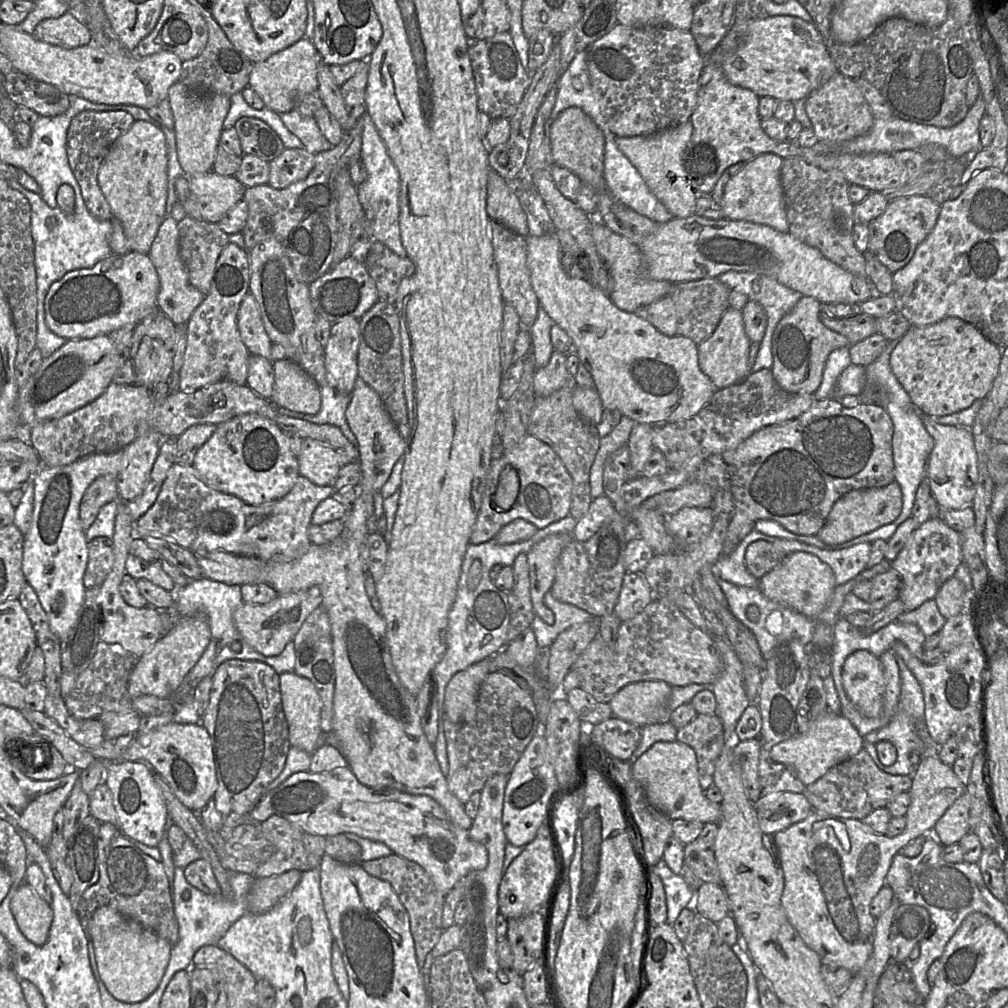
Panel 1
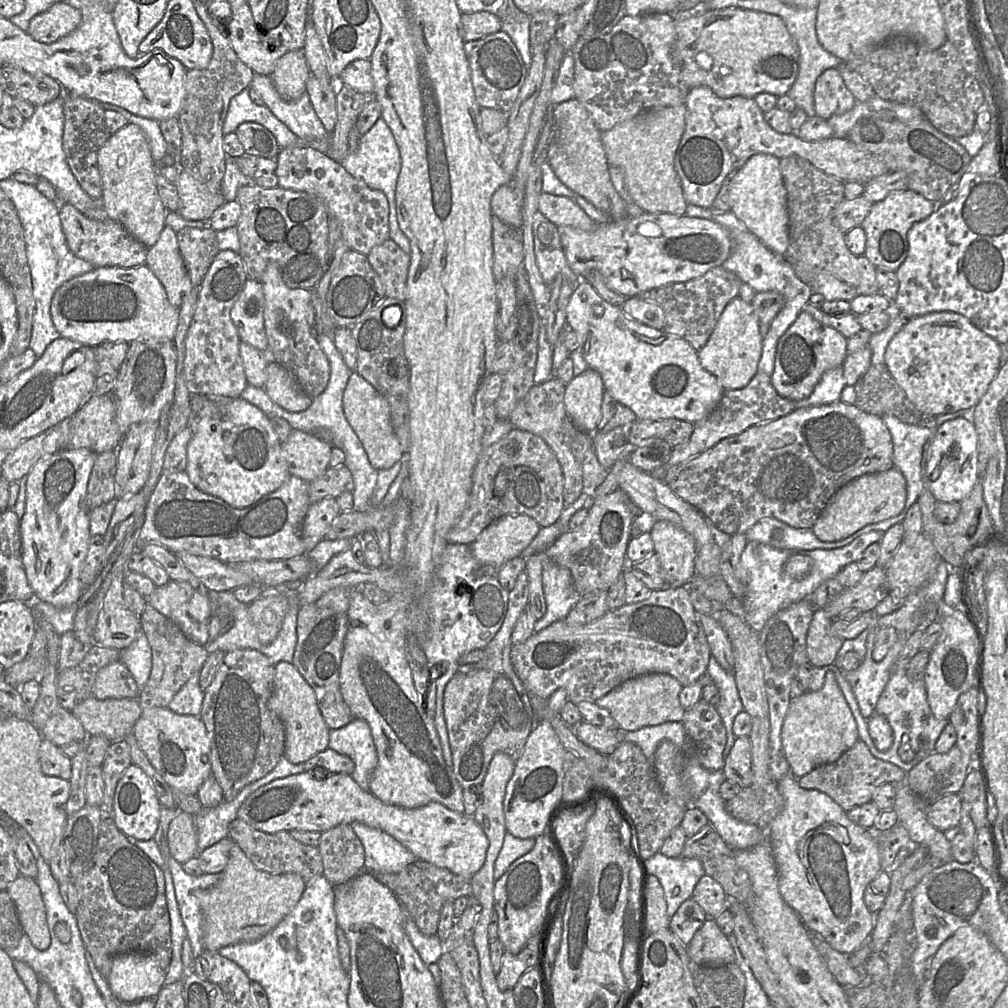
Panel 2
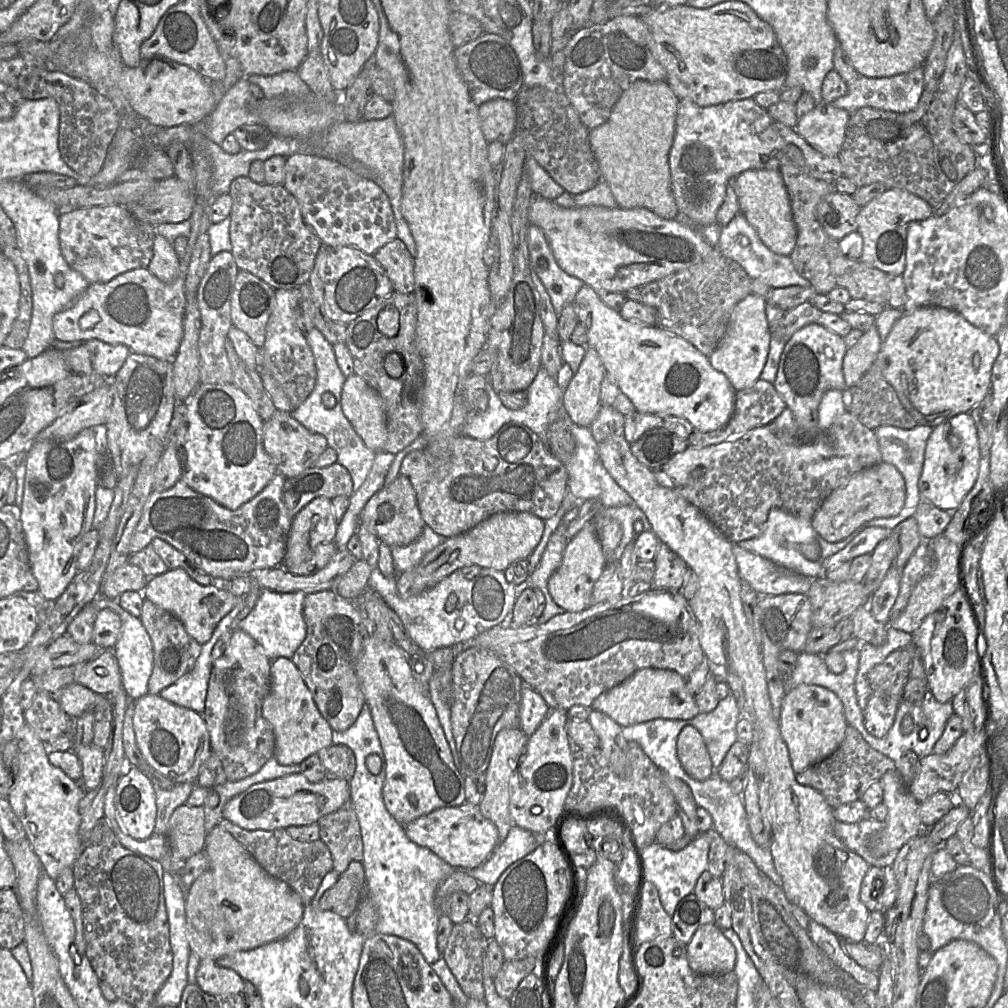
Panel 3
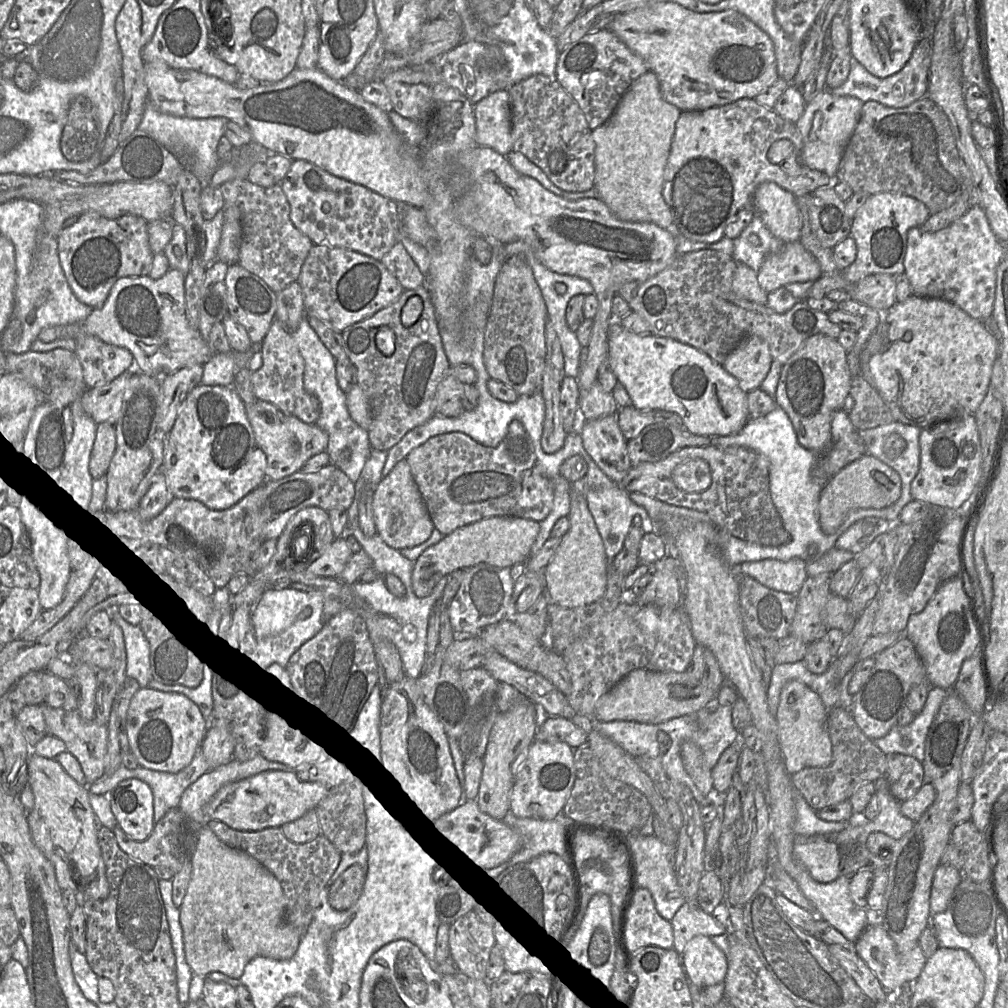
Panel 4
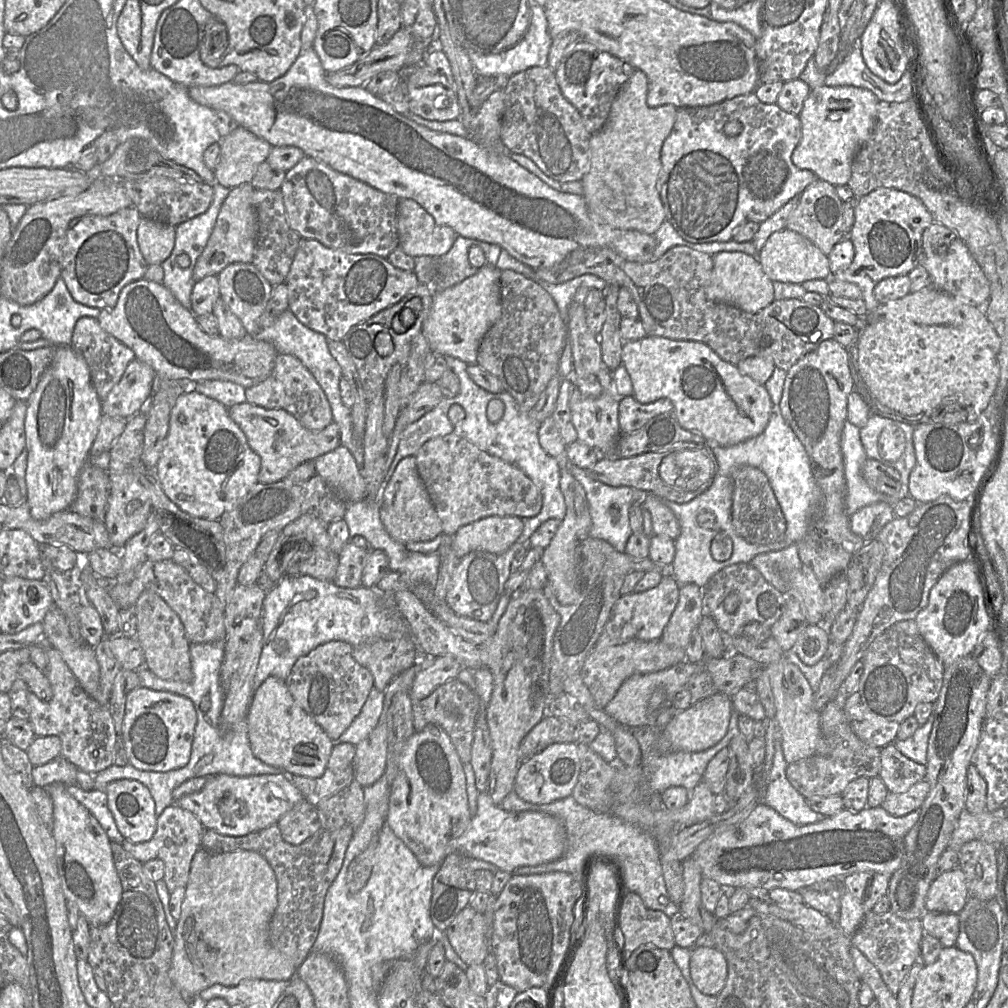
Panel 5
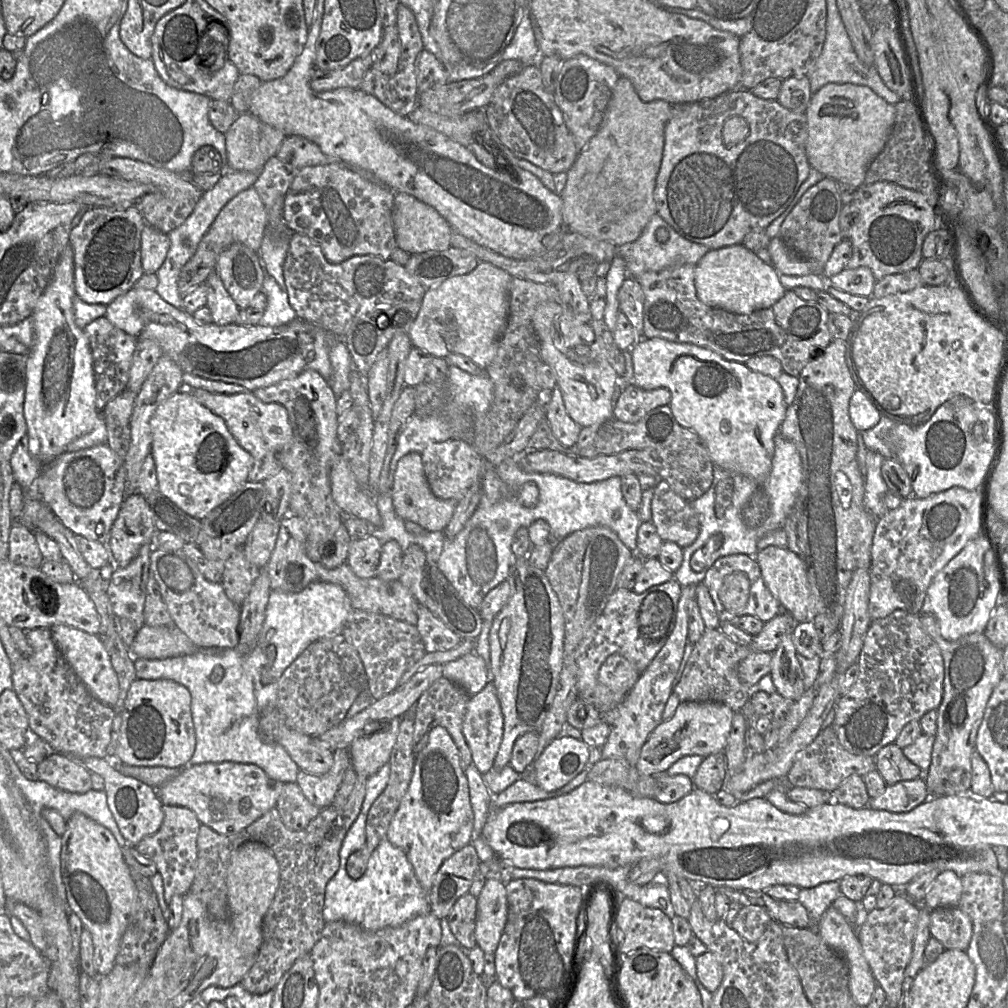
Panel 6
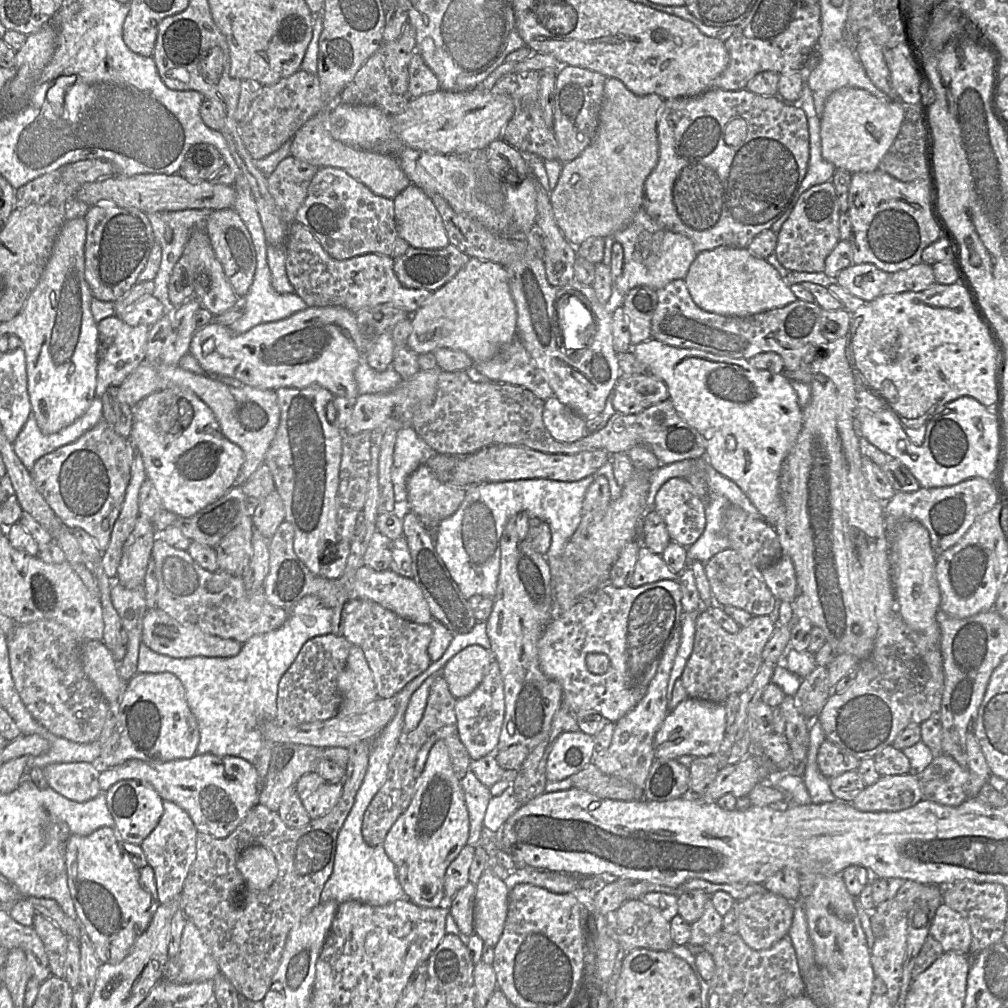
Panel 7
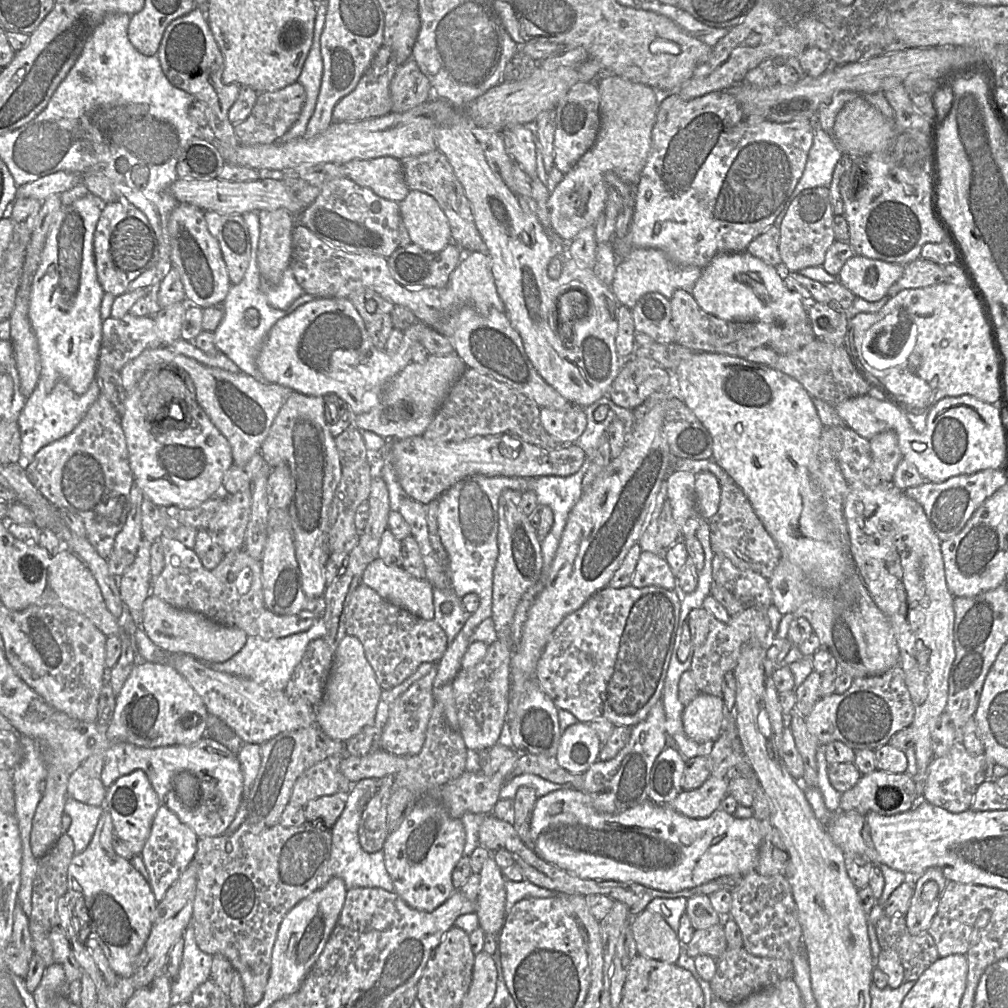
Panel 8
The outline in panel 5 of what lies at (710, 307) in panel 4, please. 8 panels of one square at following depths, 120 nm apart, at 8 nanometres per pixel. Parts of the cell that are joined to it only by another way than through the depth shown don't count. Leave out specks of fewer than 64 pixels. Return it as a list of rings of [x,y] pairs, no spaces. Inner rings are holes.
[[[675,246],[659,259],[646,263],[627,261],[613,249],[601,247],[578,248],[555,266],[540,267],[534,270],[538,279],[551,284],[562,284],[578,276],[592,274],[603,279],[607,285],[626,287],[638,306],[639,318],[647,336],[702,342],[722,360],[734,365],[749,357],[769,356],[776,367],[787,372],[802,357],[814,351],[821,342],[834,338],[835,321],[828,317],[820,307],[808,304],[801,299],[775,300],[756,313],[748,313],[733,305],[709,300],[706,296],[706,287],[710,282],[713,266],[712,255],[685,246]]]

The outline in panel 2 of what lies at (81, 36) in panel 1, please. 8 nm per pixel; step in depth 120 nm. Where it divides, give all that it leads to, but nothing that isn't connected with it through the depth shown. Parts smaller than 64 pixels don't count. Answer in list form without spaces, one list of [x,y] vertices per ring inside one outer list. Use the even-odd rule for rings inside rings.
[[[57,2],[31,19],[27,33],[38,42],[50,44],[73,32],[80,22],[76,5]]]

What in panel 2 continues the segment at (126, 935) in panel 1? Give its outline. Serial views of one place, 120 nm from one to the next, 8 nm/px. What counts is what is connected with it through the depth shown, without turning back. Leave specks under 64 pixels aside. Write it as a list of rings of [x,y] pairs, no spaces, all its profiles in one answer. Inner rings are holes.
[[[130,953],[114,959],[107,983],[116,999],[136,1003],[156,998],[164,986],[165,977],[166,971],[155,956]]]

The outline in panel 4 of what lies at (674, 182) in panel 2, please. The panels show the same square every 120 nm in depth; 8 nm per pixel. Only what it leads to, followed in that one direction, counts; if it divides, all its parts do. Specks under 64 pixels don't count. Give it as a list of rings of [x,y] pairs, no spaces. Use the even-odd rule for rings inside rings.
[[[648,71],[634,80],[609,120],[592,131],[595,143],[595,188],[615,217],[649,222],[666,229],[673,223],[663,197],[664,169],[681,110],[662,97],[659,81]]]

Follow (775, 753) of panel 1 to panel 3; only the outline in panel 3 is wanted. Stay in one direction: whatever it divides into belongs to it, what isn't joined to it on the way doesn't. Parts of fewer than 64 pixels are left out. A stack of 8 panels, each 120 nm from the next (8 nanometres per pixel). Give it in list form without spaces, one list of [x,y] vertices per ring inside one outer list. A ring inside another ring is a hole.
[[[801,684],[786,693],[779,723],[795,774],[831,756],[843,742],[848,726],[842,702],[837,695],[827,688],[812,684]]]

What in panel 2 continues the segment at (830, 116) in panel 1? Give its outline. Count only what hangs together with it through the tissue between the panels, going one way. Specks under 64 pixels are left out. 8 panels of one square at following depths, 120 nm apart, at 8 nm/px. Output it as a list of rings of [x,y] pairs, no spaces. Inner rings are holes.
[[[838,68],[827,69],[817,78],[813,97],[816,116],[825,120],[850,111],[856,103]]]

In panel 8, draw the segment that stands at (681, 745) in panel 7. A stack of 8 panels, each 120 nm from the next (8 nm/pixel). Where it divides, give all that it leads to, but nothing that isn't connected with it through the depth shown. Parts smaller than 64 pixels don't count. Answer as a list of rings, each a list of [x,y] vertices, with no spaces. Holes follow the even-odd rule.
[[[699,693],[683,711],[686,735],[698,743],[712,743],[723,730],[726,712],[722,697]]]

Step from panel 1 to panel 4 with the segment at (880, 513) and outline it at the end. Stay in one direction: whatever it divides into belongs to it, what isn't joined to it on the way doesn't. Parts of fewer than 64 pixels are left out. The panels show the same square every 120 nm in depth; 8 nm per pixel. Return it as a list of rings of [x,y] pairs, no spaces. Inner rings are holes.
[[[865,454],[845,466],[825,485],[818,505],[820,527],[825,534],[833,534],[842,525],[850,510],[889,507],[900,498],[901,490],[900,475],[878,458]]]

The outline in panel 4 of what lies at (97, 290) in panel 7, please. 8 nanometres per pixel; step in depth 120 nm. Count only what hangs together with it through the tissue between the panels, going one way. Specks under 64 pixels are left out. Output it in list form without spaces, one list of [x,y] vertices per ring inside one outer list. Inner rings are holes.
[[[86,212],[72,226],[61,230],[58,236],[60,264],[80,302],[92,308],[100,307],[117,280],[149,274],[155,254],[149,246],[147,223],[137,215],[108,219],[96,212]]]

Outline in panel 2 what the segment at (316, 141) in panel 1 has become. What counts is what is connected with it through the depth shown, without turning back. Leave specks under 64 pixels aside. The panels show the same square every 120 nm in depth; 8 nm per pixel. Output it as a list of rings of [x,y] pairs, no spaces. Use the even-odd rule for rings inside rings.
[[[255,73],[249,88],[255,89],[266,107],[298,137],[298,141],[329,138],[307,92],[296,101],[286,101],[276,91],[270,76]]]

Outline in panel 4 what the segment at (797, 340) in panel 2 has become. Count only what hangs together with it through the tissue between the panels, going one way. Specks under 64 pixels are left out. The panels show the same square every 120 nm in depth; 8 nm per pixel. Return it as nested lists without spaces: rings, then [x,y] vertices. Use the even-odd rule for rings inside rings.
[[[815,334],[806,339],[801,347],[782,366],[776,389],[775,401],[788,415],[799,444],[818,456],[832,445],[831,422],[834,414],[844,408],[845,398],[851,389],[852,376],[847,364],[847,351],[835,338]]]

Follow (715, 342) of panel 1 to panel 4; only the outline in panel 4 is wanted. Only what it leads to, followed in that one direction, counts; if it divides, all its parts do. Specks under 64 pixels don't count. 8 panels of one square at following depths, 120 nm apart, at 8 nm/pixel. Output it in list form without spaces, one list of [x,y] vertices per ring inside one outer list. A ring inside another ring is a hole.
[[[748,336],[727,356],[722,366],[748,393],[760,388],[772,360],[767,342],[757,336]]]

